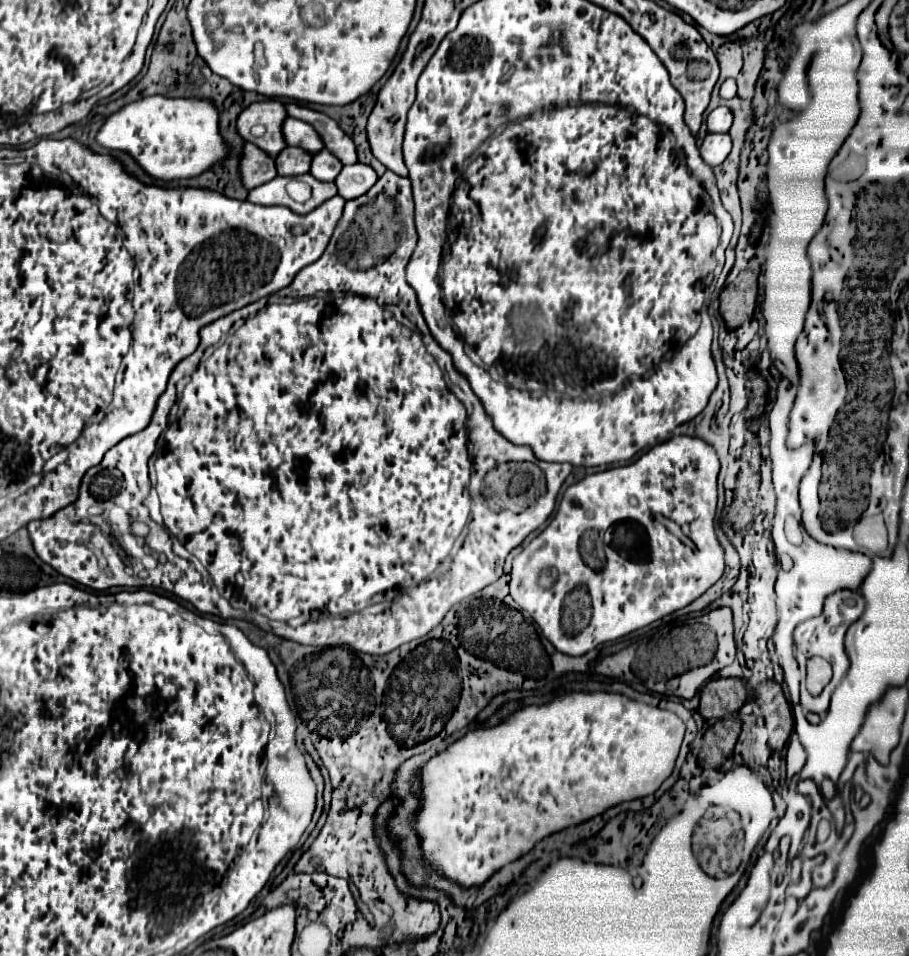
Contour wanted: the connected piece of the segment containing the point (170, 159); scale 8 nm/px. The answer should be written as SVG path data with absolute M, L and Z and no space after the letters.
M151 95L129 103L107 117L95 141L105 149L129 153L153 179L191 179L199 177L215 163L223 163L229 155L229 147L219 133L217 117L219 115L213 101L199 101L195 97Z

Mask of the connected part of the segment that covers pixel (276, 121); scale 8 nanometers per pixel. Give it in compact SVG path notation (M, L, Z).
M277 99L257 101L239 115L237 131L245 141L261 147L267 155L277 157L287 147L281 133L285 117L287 113L281 101Z

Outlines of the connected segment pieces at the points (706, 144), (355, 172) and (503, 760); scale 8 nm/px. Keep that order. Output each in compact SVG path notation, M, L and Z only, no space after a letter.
M709 133L701 145L701 157L711 165L711 167L717 167L721 165L727 155L731 153L731 137L725 133L725 135L719 135L719 133Z
M355 163L355 165L345 165L341 173L335 179L335 185L339 189L339 195L345 201L361 197L369 187L373 187L377 181L377 173L365 165L365 163Z
M607 691L563 693L563 695L551 699L549 703L543 703L543 705L525 705L523 709L505 717L495 727L471 729L463 737L459 737L457 741L447 745L447 749L443 749L435 757L431 757L423 767L419 767L421 787L419 787L419 793L417 793L417 811L415 811L413 831L419 837L421 863L423 863L425 869L437 873L441 879L455 881L463 889L481 887L495 871L499 871L503 865L513 863L521 855L529 853L541 839L545 839L545 837L549 837L557 831L563 831L567 827L581 825L581 823L585 823L585 821L589 821L597 815L603 815L607 809L611 809L619 803L633 801L633 799L643 799L643 797L655 793L661 787L661 783L673 773L673 767L675 767L675 761L677 761L677 755L679 755L679 747L683 743L683 735L685 735L685 723L675 713L663 711L659 707L645 705L641 701L633 701L633 699L629 699L621 693L607 693Z

